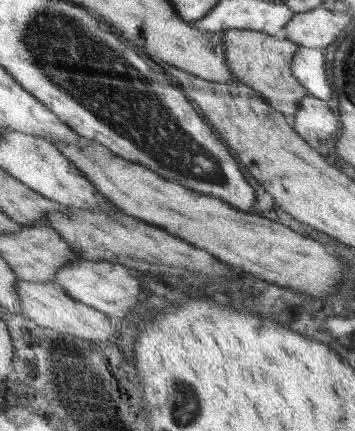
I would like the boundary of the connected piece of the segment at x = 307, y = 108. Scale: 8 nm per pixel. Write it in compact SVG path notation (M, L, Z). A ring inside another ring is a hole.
M309 95L300 101L294 122L295 132L316 149L339 129L339 121L327 103Z

